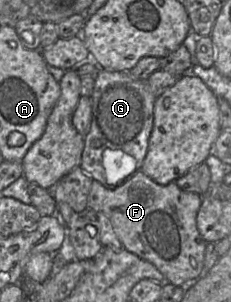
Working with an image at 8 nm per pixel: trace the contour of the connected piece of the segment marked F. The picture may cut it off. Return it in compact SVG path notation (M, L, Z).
M137 170L116 187L106 188L93 180L87 199L89 209L104 213L110 220L123 248L152 263L163 274L165 282L175 286L181 286L187 280L197 280L203 275L207 243L197 228L197 214L201 203L202 195L183 191L176 182L159 185L141 170Z

